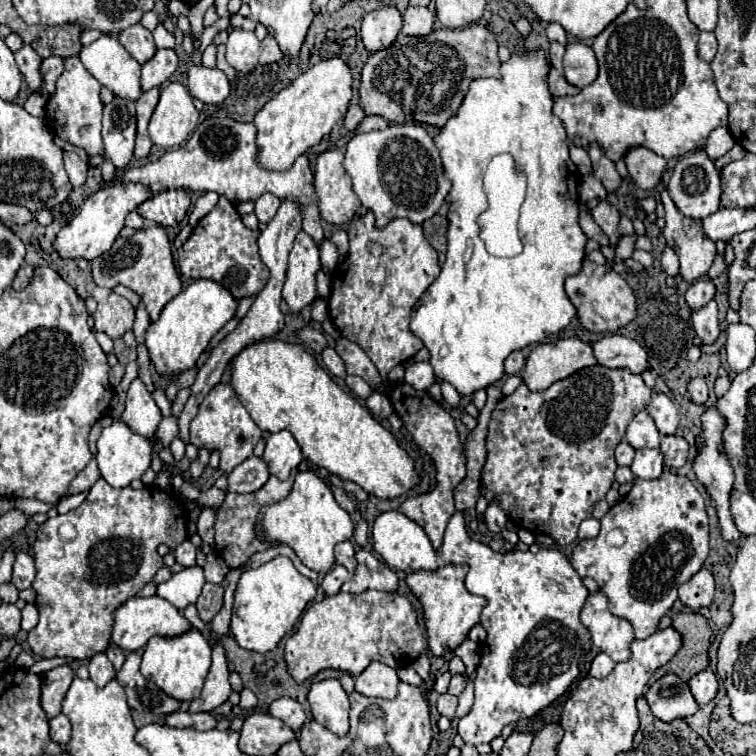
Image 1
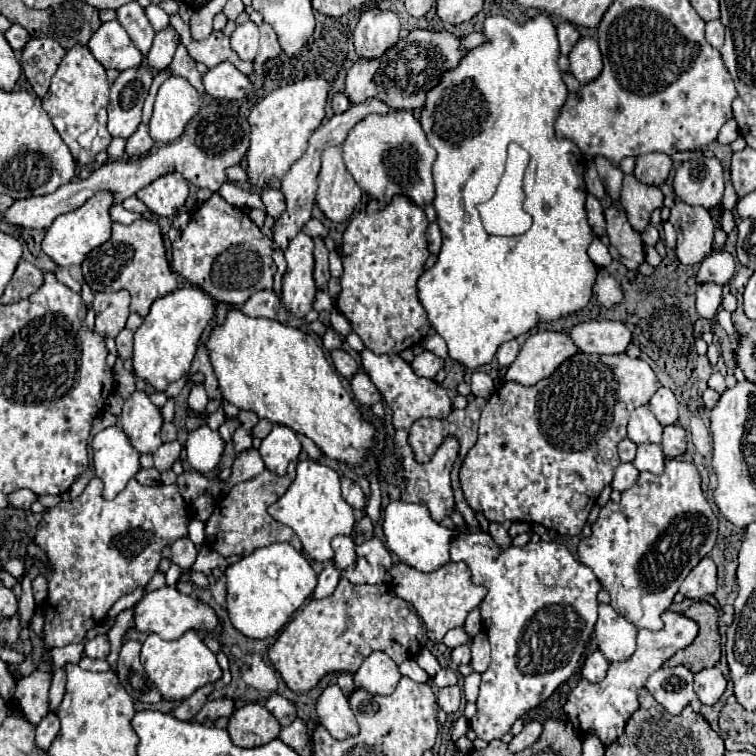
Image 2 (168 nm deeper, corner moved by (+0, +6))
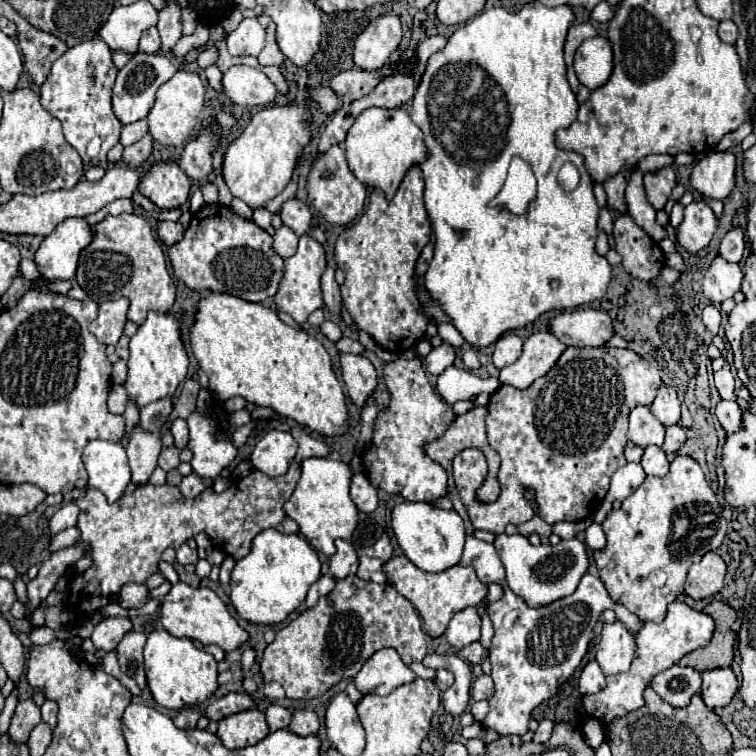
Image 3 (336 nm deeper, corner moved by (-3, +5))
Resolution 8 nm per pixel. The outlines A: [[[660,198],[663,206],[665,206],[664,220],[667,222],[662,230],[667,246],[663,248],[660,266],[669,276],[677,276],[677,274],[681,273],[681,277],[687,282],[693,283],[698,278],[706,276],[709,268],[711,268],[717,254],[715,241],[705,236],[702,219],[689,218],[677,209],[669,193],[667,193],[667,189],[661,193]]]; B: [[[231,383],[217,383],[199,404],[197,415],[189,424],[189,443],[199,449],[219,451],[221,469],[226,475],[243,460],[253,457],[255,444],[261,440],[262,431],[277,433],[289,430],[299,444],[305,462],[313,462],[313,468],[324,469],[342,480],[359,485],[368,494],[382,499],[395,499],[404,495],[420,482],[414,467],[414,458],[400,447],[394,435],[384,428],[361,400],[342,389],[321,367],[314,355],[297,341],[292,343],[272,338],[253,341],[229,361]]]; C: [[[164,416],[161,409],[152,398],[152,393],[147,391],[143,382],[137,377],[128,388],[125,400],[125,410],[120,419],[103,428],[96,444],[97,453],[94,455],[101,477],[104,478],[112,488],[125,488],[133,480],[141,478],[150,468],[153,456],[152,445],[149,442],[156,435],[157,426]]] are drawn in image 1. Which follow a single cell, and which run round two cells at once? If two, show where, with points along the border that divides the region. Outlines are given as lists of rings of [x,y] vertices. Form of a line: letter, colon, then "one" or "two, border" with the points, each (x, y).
A: two, border (667, 245), (676, 253), (679, 264), (678, 270), (680, 272)
B: two, border (228, 384), (232, 387), (236, 397), (252, 420), (262, 430)
C: two, border (119, 419), (133, 431), (149, 440)

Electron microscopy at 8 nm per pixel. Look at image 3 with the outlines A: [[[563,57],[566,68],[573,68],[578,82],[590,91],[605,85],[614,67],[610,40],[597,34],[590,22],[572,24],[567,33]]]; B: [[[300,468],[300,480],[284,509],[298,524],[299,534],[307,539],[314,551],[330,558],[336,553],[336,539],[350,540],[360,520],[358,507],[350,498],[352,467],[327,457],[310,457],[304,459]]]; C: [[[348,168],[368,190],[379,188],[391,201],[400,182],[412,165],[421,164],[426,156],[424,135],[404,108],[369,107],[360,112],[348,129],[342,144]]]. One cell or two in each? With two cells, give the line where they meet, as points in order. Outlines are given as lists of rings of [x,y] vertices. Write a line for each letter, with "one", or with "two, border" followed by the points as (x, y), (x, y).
A: two, border (597, 34), (586, 38), (575, 49), (572, 59), (573, 67)
B: one
C: one

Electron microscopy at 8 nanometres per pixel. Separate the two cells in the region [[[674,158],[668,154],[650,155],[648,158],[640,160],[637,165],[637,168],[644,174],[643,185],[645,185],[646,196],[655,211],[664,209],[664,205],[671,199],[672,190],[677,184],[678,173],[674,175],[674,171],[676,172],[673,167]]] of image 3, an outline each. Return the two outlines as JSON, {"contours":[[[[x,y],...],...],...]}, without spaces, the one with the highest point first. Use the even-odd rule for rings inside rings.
{"contours":[[[[660,154],[660,155],[650,155],[648,158],[639,161],[637,168],[642,171],[643,174],[659,171],[660,169],[668,166],[673,166],[675,164],[672,155]]],[[[668,166],[659,171],[644,174],[643,185],[650,204],[655,211],[664,209],[664,205],[671,199],[671,193],[677,184],[678,173],[674,175],[676,169]]]]}

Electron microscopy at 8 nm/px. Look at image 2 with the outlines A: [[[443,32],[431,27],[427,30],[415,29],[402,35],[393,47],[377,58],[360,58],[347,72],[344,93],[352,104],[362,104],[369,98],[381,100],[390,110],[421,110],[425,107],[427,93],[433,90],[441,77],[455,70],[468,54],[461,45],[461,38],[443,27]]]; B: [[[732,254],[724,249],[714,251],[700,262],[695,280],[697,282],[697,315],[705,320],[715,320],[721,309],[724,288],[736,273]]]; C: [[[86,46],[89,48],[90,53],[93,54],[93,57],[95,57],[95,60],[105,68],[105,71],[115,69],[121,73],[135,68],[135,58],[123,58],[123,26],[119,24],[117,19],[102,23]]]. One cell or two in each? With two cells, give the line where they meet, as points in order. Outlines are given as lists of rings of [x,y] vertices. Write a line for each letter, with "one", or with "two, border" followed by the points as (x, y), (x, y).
A: one
B: two, border (698, 285), (711, 282), (723, 288)
C: one

